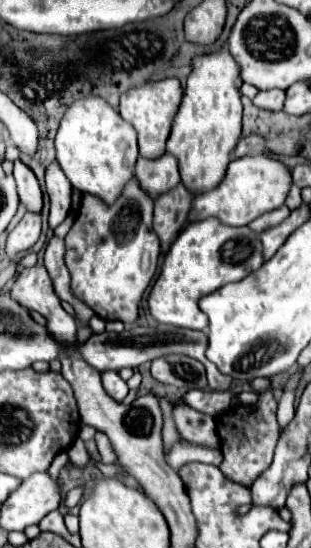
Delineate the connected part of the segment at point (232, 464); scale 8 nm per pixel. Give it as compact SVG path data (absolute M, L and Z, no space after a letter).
M271 389L263 391L259 395L259 401L255 405L233 405L227 413L215 417L217 435L221 439L221 451L223 451L223 465L219 467L229 479L241 485L251 485L255 477L263 473L263 469L269 469L273 461L273 449L279 439L279 423L277 423L277 401L271 393Z

